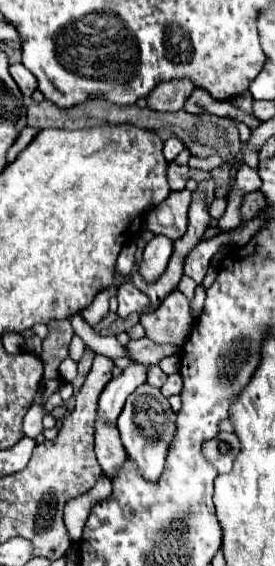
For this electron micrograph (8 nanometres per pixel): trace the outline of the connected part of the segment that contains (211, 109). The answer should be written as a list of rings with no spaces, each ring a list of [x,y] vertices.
[[[195,88],[193,94],[189,96],[185,108],[185,112],[191,112],[191,114],[217,114],[217,116],[229,116],[229,118],[235,118],[235,120],[241,120],[245,122],[249,128],[257,128],[257,120],[253,120],[249,114],[241,112],[241,110],[235,110],[229,100],[215,100],[207,90],[203,88]]]

